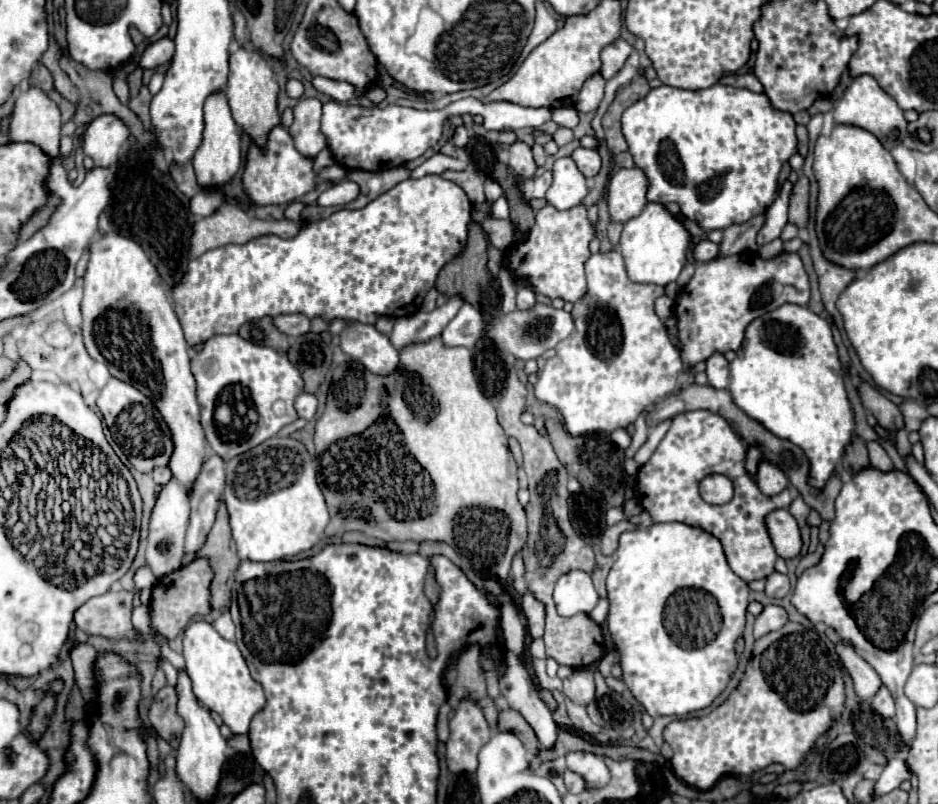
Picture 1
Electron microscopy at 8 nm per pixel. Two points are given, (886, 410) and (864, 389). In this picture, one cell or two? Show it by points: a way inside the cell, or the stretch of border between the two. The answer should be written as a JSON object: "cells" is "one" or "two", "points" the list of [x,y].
{"cells":"one","points":[[874,401]]}

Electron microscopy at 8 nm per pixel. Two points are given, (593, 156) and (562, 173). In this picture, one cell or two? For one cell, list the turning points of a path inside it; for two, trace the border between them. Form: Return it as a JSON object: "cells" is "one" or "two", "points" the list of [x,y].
{"cells":"two","points":[[568,155],[575,161],[575,164],[577,164],[577,168],[579,168],[579,170],[581,170],[581,172],[590,181]]}

